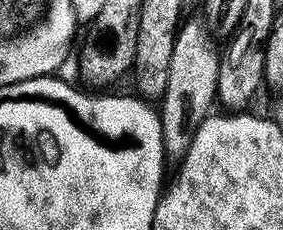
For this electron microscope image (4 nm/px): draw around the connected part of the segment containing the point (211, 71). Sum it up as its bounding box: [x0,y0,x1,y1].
[160,18,219,164]

